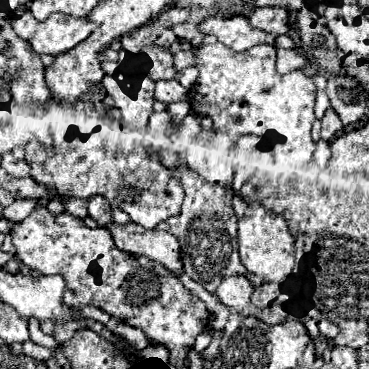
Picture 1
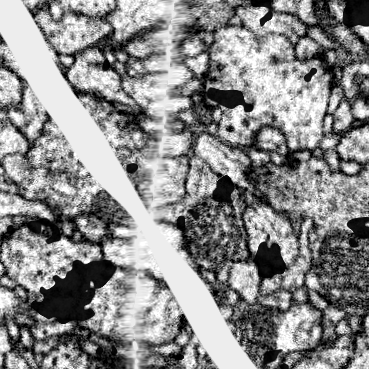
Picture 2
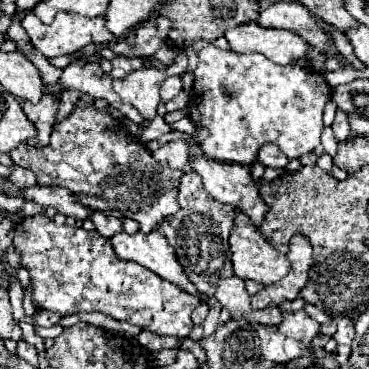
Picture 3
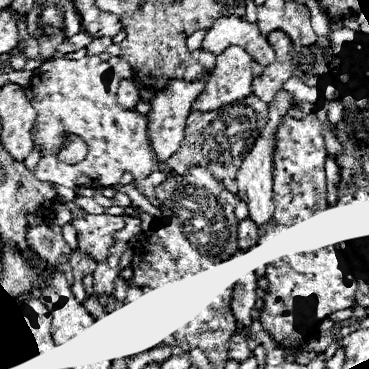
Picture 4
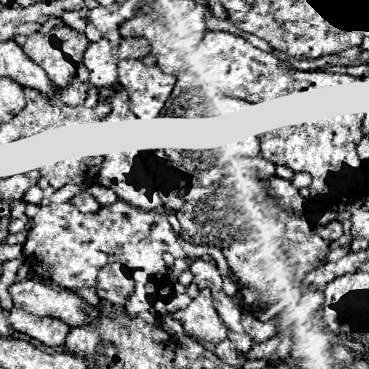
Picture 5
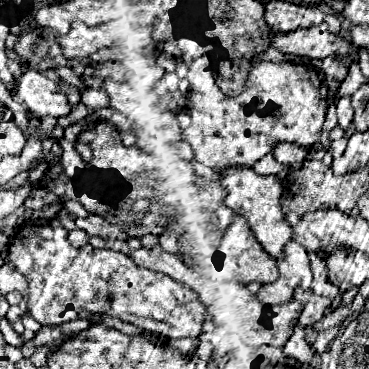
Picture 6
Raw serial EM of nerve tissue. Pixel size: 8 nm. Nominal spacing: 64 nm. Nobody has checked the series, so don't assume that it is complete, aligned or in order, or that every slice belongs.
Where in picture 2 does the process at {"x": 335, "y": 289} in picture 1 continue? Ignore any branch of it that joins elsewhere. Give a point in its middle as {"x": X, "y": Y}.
{"x": 353, "y": 257}

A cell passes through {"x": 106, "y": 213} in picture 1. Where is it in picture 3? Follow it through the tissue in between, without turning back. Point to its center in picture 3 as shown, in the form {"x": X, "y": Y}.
{"x": 107, "y": 225}

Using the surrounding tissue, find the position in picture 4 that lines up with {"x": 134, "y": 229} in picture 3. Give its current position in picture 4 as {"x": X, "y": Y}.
{"x": 240, "y": 212}

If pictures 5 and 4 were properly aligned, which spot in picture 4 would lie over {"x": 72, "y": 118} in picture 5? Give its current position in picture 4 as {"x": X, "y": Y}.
{"x": 164, "y": 45}

